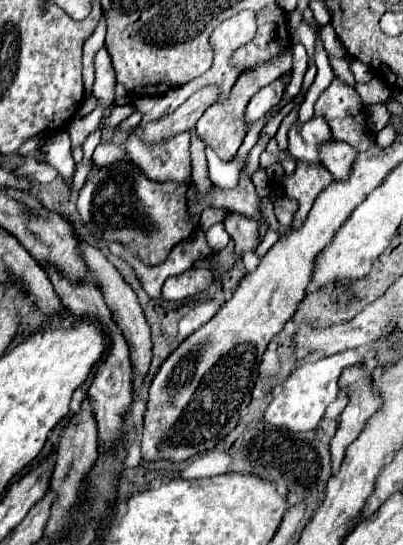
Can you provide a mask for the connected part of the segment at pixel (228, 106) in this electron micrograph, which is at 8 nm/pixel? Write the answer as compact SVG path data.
M289 47L287 53L283 53L283 57L273 57L271 61L267 61L267 63L263 63L263 65L257 65L255 69L245 71L245 73L237 79L237 83L233 85L233 89L231 89L227 101L223 101L223 103L219 103L219 105L211 105L211 107L203 113L203 117L197 121L197 133L199 133L199 137L205 141L205 145L209 145L209 147L219 155L219 159L229 161L229 159L237 153L237 149L241 147L241 143L243 143L243 139L245 139L245 133L247 133L245 107L247 107L247 103L251 101L251 97L253 97L259 89L263 89L265 85L269 85L271 81L275 81L277 77L281 77L283 73L291 71L291 65L293 65L293 51L291 51L291 47Z

